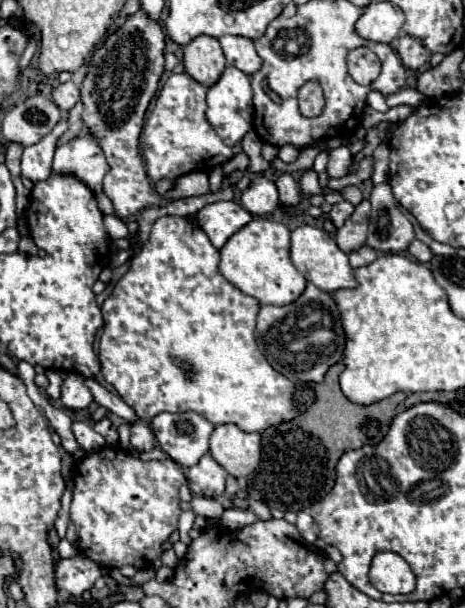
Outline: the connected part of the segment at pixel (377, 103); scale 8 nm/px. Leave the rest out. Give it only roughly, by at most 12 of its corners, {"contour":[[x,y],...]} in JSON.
{"contour":[[377,91],[367,97],[369,107],[387,113],[387,101]]}

